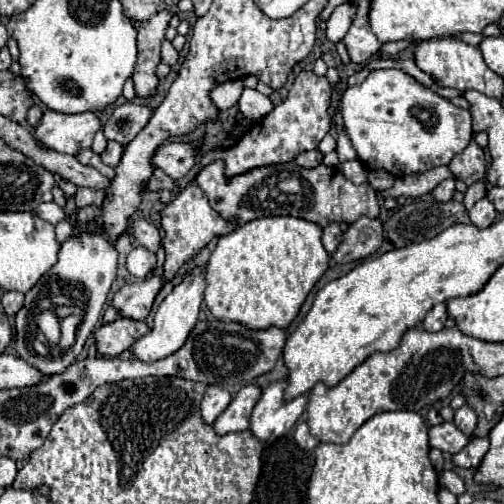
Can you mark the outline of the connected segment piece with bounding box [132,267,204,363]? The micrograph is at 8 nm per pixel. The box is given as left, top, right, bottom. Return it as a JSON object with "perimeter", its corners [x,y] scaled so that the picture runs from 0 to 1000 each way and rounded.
{"perimeter":[[[385,534],[357,565],[345,569],[345,577],[317,601],[313,617],[310,617],[310,629],[306,629],[306,649],[294,665],[278,669],[266,685],[262,685],[262,700],[274,716],[286,716],[286,720],[306,720],[313,712],[325,712],[341,700],[349,700],[373,661],[381,657],[385,641],[393,637],[393,617],[397,617],[397,601],[405,593],[405,534]]]}

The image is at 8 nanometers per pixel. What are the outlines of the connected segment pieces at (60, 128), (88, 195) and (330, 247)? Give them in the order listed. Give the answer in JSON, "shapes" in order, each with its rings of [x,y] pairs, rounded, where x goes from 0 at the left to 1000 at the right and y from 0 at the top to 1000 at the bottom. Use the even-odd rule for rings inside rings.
{"shapes":[[[[91,220],[75,252],[67,256],[67,272],[91,296],[147,308],[159,296],[183,288],[187,264],[194,256],[198,256],[198,236],[190,232],[190,224],[171,220],[155,228],[131,228],[131,224]]],[[[155,375],[147,387],[147,399],[155,411],[171,411],[171,407],[202,407],[210,383],[202,383],[202,375]]],[[[659,438],[655,446],[643,450],[643,462],[639,462],[639,486],[643,486],[643,494],[647,494],[651,502],[663,502],[663,498],[667,498],[675,474],[679,474],[679,454],[675,454],[671,442]]]]}

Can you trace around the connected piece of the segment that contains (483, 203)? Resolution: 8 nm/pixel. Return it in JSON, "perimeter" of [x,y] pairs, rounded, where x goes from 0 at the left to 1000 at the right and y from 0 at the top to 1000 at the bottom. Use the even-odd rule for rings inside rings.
{"perimeter":[[[960,391],[960,395],[952,395],[952,399],[929,419],[929,427],[933,427],[937,446],[944,446],[948,454],[960,454],[960,450],[972,450],[976,438],[984,435],[984,415],[980,415],[980,407]]]}

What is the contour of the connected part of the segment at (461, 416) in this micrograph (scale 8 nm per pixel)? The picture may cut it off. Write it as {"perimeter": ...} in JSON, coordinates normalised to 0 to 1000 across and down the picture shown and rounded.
{"perimeter":[[[933,804],[913,808],[913,812],[905,815],[905,823],[901,823],[901,843],[905,843],[917,859],[925,859],[929,867],[937,867],[940,851],[944,851],[944,839],[948,839],[944,815],[940,815]]]}

